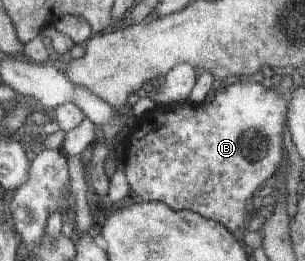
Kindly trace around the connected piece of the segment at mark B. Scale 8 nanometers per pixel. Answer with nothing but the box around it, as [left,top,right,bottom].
[124,79,289,242]

